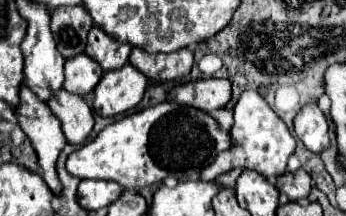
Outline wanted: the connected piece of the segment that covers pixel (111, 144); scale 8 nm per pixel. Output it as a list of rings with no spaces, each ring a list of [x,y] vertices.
[[[164,101],[104,127],[94,141],[68,157],[66,171],[78,179],[120,181],[124,189],[154,185],[164,177],[188,181],[196,179],[230,143],[230,135],[218,127],[210,113]]]

